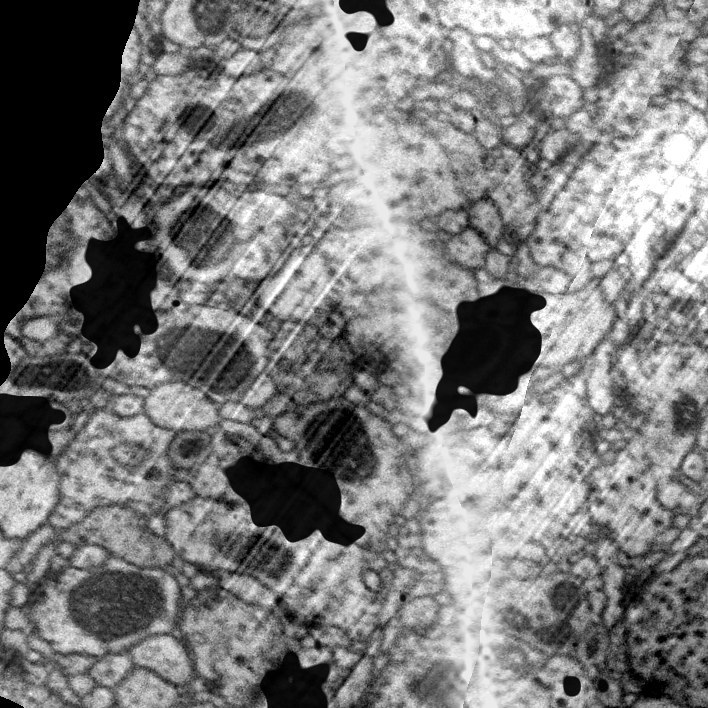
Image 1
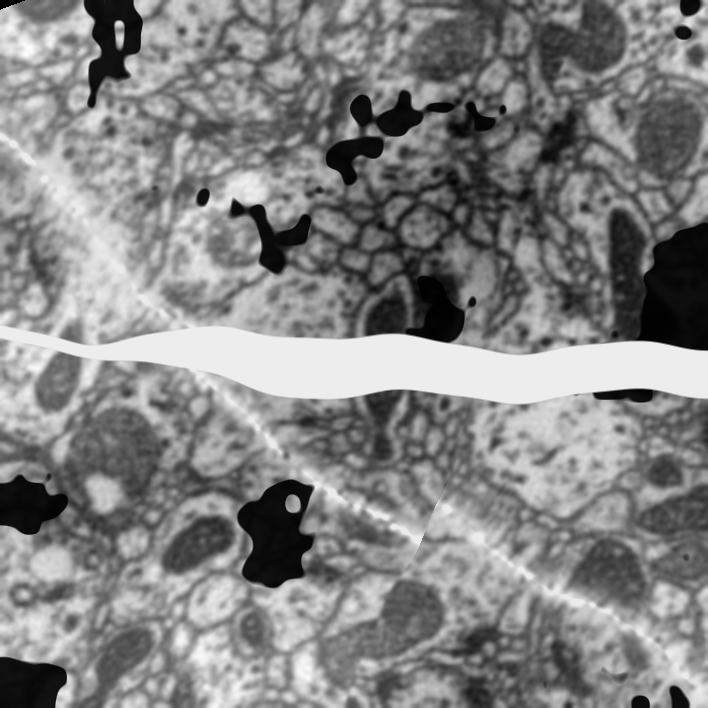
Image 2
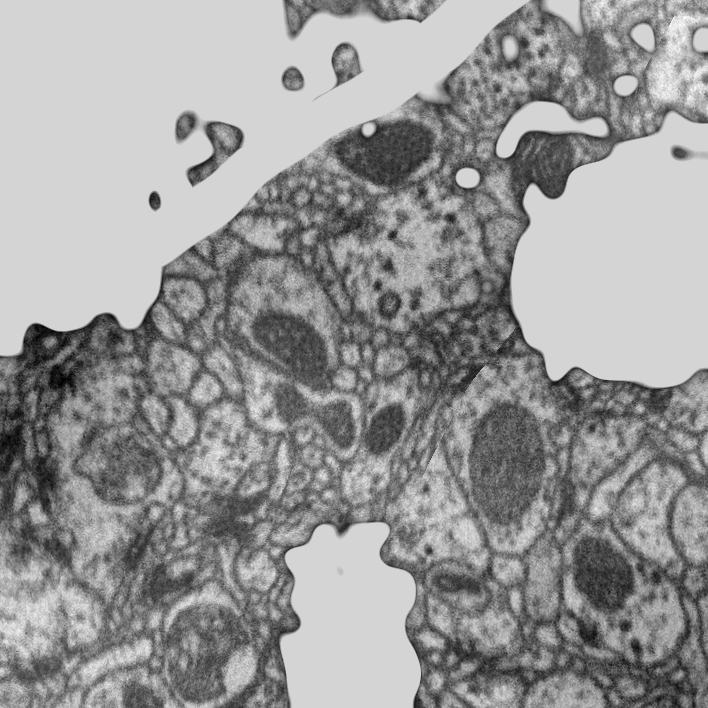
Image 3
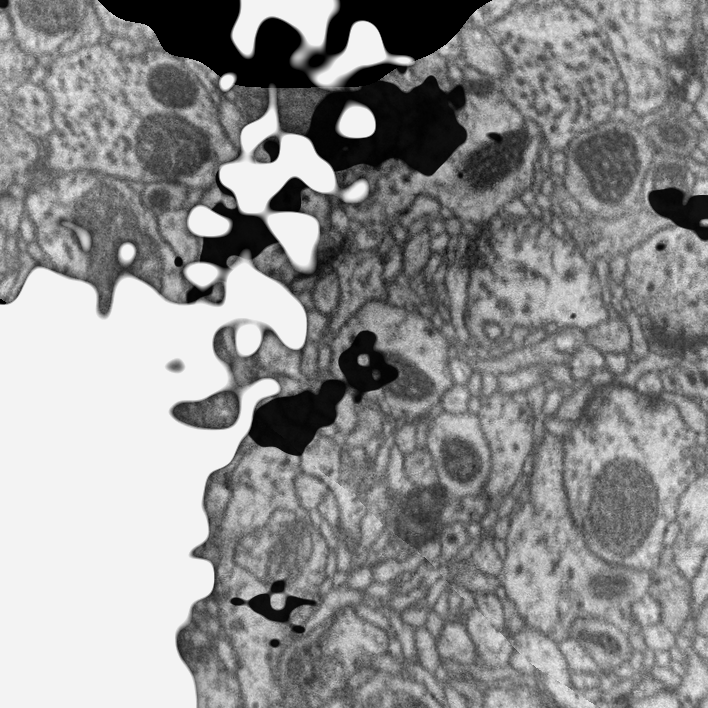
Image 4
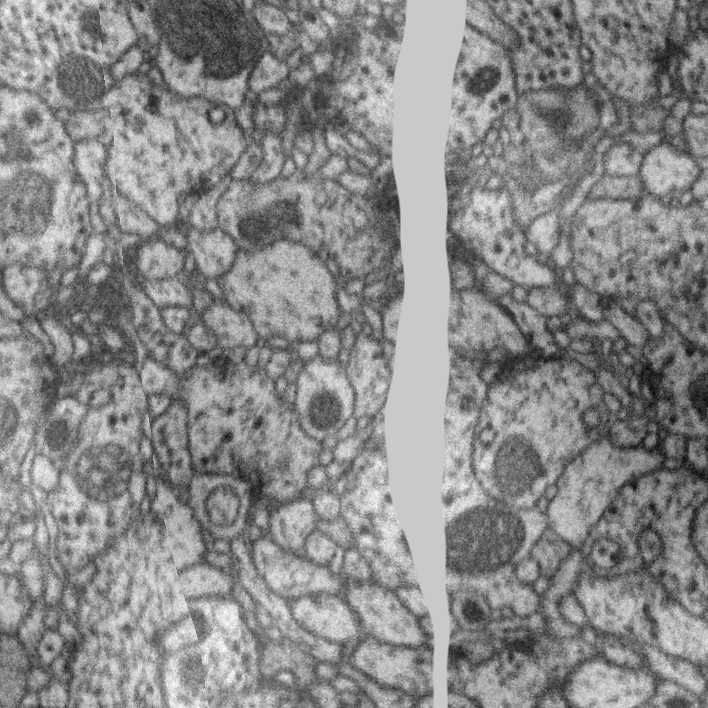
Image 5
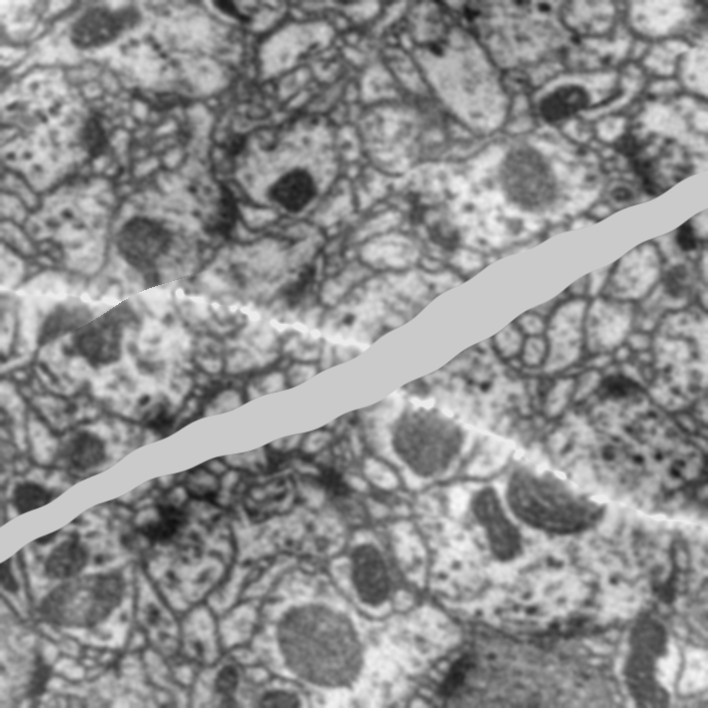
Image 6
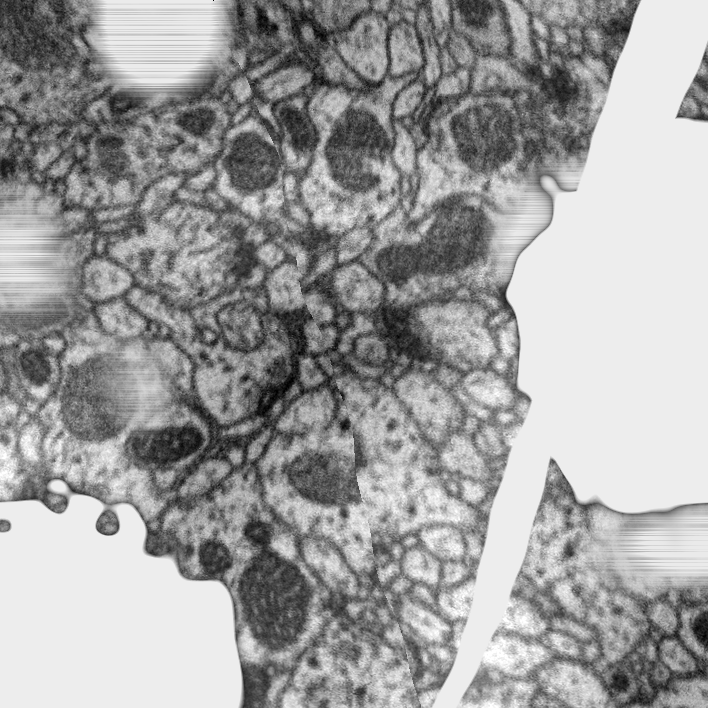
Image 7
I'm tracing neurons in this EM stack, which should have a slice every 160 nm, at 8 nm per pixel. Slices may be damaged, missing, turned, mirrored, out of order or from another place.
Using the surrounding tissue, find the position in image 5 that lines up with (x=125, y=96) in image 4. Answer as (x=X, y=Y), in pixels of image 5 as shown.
(x=48, y=28)

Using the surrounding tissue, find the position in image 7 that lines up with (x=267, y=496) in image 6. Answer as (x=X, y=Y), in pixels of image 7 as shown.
(x=241, y=324)

